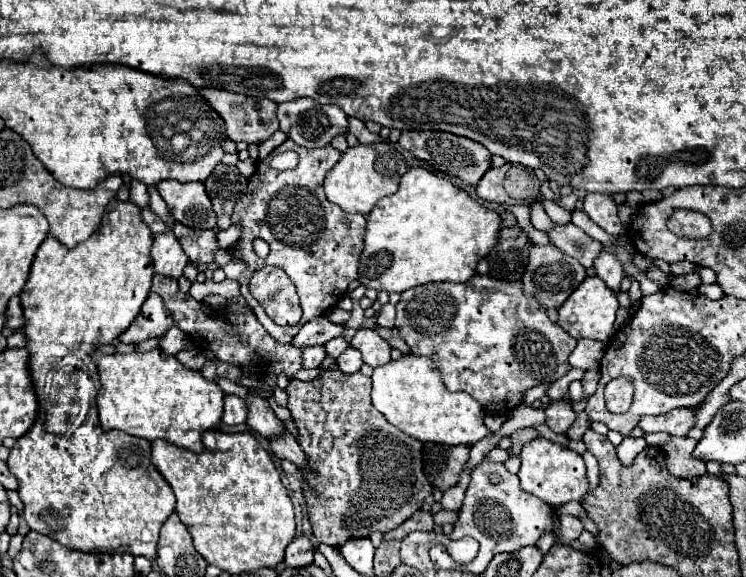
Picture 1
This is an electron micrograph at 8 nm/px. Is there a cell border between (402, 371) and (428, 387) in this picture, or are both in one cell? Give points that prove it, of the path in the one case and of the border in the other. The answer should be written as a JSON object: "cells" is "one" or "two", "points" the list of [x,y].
{"cells":"one","points":[[420,377]]}

